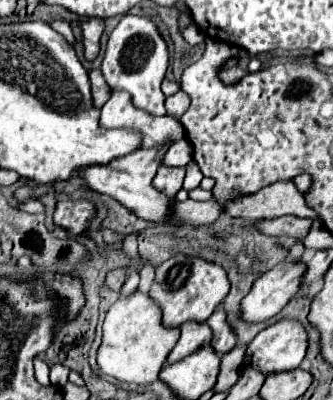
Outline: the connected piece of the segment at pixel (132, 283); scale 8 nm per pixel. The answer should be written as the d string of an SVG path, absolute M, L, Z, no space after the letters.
M134 270L134 272L126 278L126 282L124 282L124 286L122 286L120 294L124 294L124 296L134 294L134 292L136 292L136 288L138 288L138 282L140 282L140 274L138 274L138 270Z

